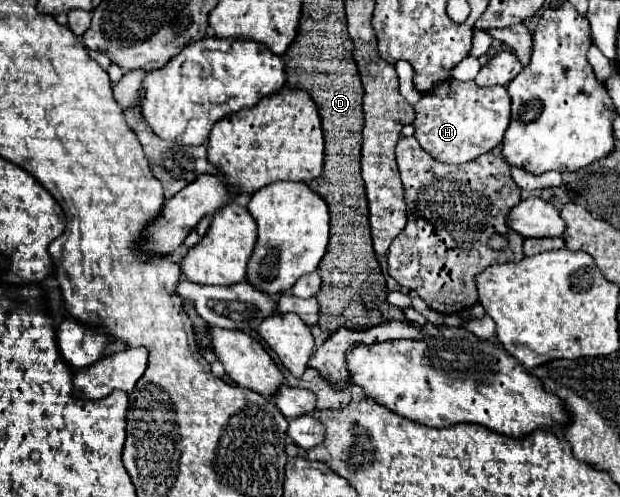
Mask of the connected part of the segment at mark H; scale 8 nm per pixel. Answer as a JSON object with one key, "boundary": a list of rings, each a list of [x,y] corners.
{"boundary":[[[445,80],[437,84],[429,94],[425,94],[413,108],[413,136],[417,138],[421,148],[429,152],[429,156],[443,164],[465,164],[497,148],[503,140],[511,116],[509,94],[505,86],[481,88],[473,80]]]}

